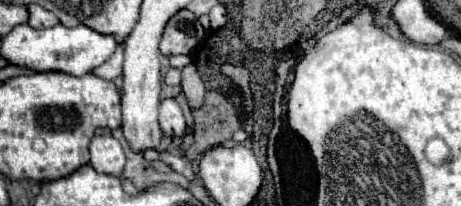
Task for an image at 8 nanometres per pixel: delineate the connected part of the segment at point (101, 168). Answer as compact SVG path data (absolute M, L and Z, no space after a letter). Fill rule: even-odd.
M98 134L90 140L90 166L100 174L120 176L126 164L124 150L112 134Z

